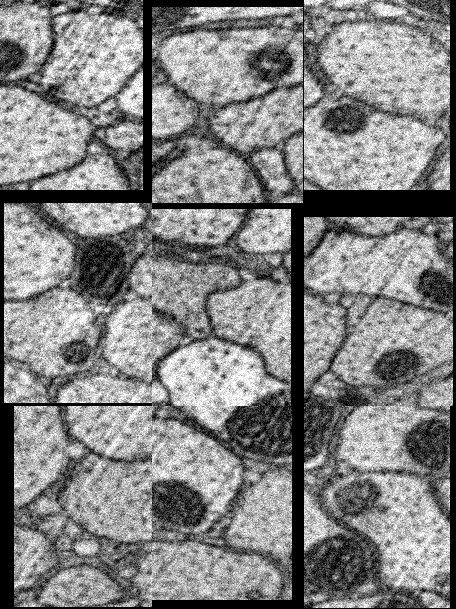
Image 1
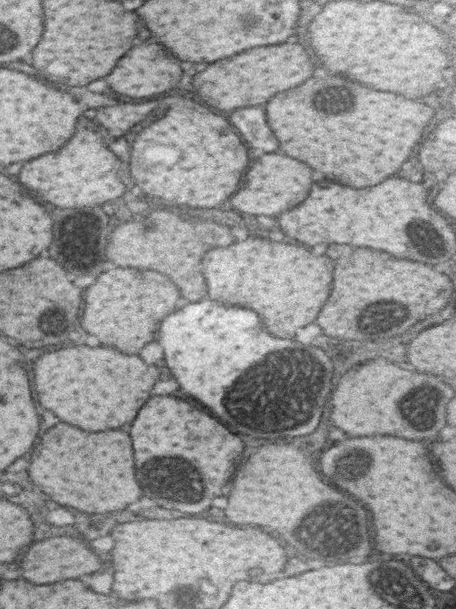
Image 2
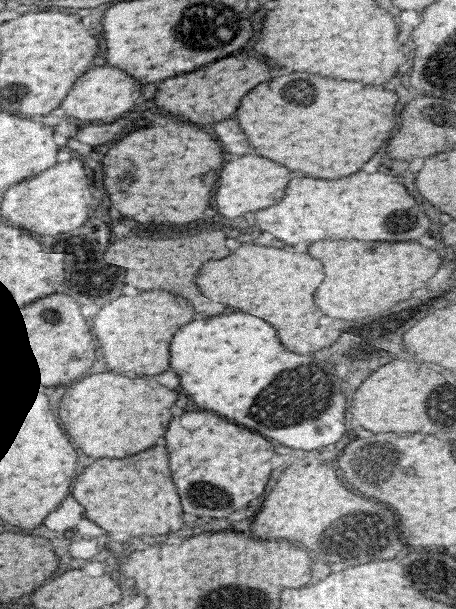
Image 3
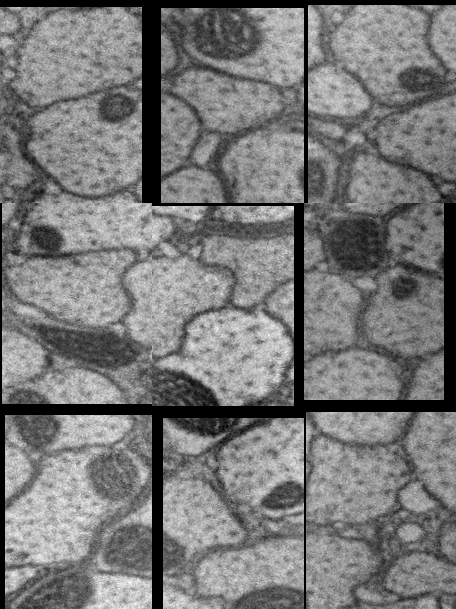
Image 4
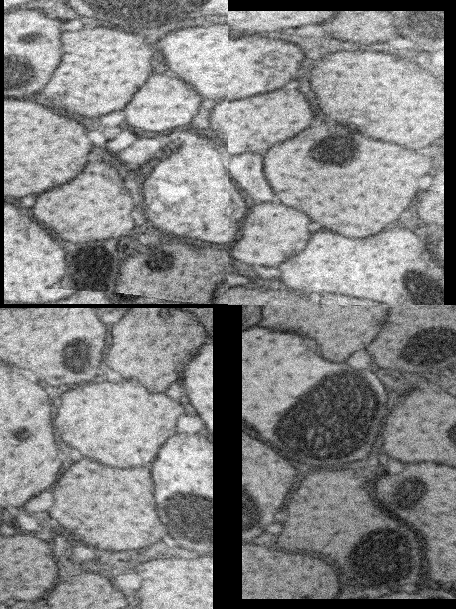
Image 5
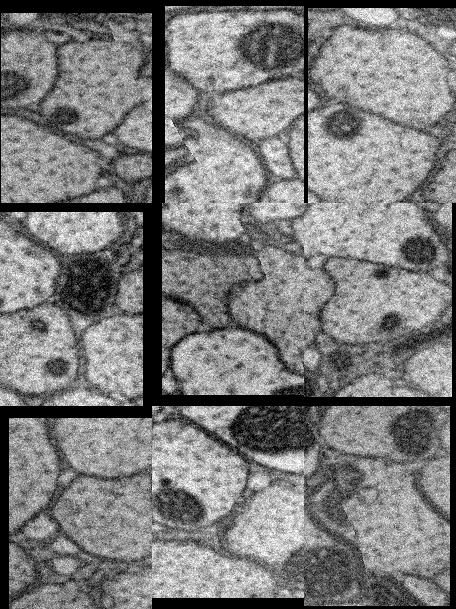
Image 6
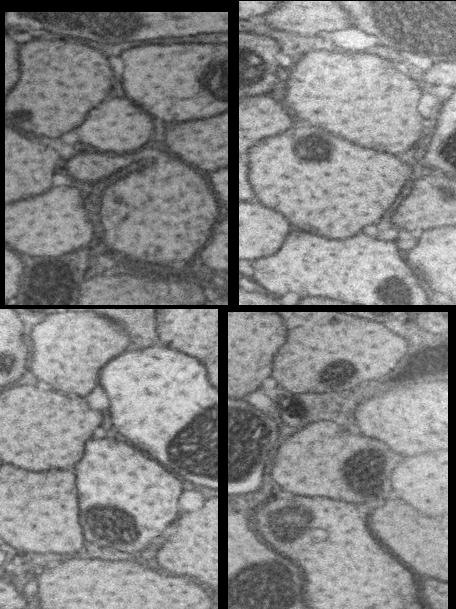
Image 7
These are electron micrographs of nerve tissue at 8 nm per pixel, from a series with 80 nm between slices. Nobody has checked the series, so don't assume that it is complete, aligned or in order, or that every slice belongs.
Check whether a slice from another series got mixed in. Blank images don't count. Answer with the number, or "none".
none

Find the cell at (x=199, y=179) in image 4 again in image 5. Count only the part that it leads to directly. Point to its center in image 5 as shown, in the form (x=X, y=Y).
(x=271, y=234)

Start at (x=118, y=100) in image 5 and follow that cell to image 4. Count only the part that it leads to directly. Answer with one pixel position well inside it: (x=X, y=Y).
(x=384, y=44)

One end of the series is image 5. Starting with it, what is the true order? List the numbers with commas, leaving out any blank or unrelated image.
5, 2, 1, 7, 6, 3, 4

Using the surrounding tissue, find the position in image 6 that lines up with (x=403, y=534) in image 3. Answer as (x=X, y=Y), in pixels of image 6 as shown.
(x=359, y=578)

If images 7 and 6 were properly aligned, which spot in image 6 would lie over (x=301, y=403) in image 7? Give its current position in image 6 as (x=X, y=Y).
(x=353, y=356)

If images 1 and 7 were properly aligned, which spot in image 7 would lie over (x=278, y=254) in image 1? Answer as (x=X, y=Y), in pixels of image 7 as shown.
(x=253, y=262)

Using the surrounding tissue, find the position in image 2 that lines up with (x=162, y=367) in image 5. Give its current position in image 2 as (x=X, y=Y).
(x=141, y=329)

